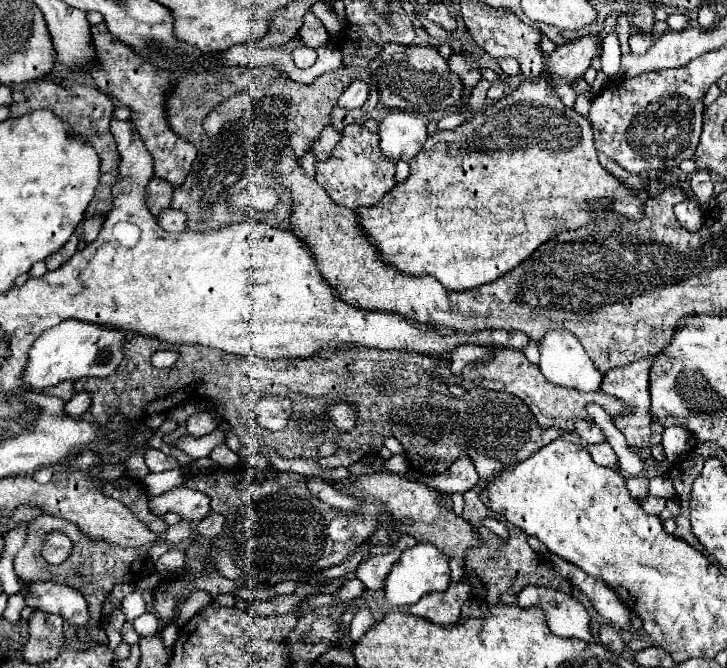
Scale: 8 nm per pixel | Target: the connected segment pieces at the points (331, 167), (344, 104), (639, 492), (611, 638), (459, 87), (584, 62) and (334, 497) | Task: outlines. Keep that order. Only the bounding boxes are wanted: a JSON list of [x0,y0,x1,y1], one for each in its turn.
[[316,124,396,210],[338,80,370,110],[626,476,648,498],[598,624,624,652],[370,44,464,116],[548,32,600,108],[308,478,360,510]]

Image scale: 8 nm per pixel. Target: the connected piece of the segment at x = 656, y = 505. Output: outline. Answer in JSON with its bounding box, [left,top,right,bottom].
[642,496,666,516]

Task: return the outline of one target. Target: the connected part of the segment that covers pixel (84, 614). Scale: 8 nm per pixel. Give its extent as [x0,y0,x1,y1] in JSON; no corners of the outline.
[24,582,88,628]

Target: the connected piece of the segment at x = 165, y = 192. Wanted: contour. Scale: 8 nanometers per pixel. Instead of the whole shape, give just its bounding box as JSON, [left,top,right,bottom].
[146,178,172,216]

